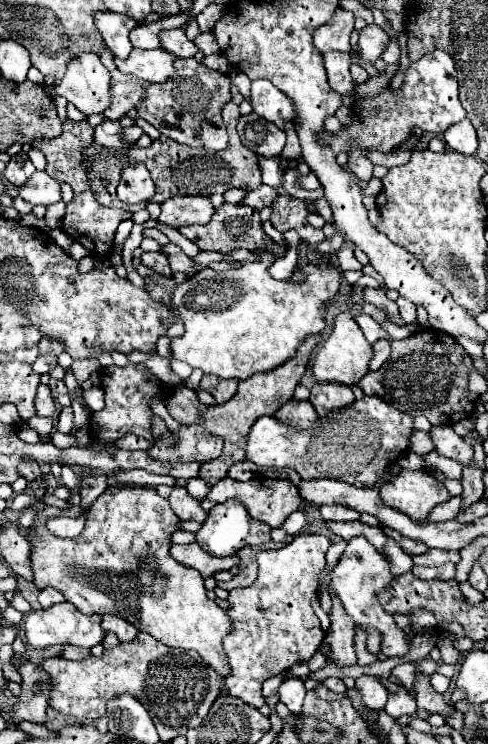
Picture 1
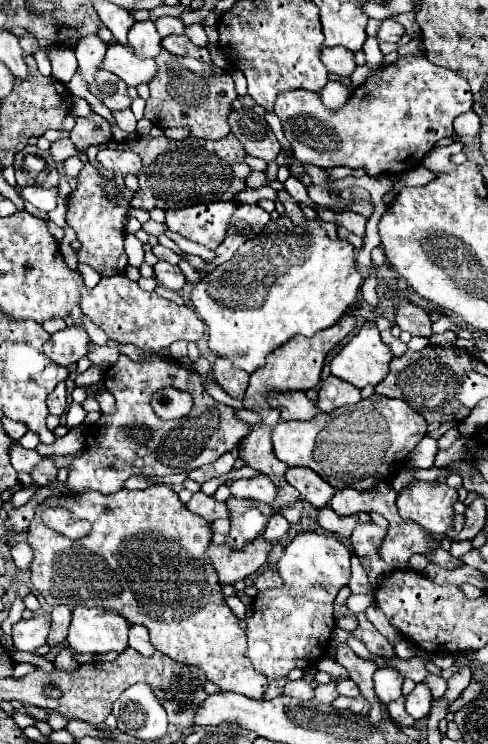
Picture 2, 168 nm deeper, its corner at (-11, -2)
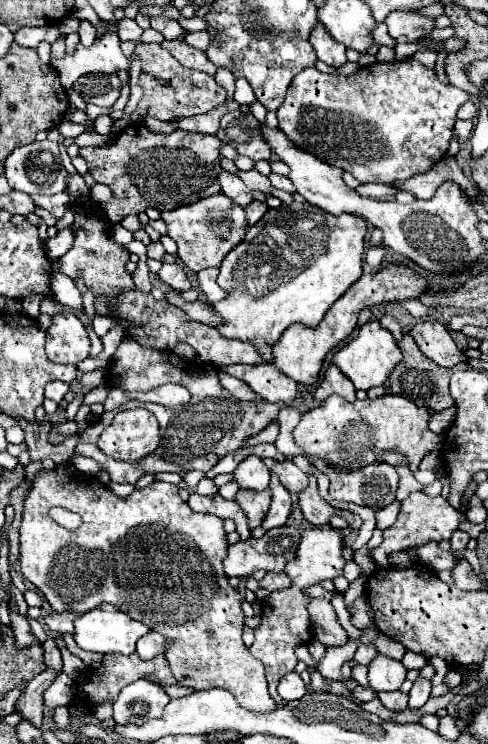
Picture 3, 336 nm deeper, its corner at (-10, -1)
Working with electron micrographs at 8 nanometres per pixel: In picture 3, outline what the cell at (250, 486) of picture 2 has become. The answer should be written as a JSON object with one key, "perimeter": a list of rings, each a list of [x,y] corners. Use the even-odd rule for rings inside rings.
{"perimeter":[[[250,456],[238,466],[238,470],[234,470],[234,480],[242,490],[266,490],[270,472],[258,456]]]}

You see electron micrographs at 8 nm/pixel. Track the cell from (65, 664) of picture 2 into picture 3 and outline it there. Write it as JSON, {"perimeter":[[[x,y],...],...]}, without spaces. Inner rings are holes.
{"perimeter":[[[44,670],[34,680],[28,682],[26,692],[16,702],[16,710],[22,712],[22,716],[26,720],[30,720],[36,728],[40,728],[40,722],[42,722],[42,708],[44,708],[42,692],[56,680],[56,676],[58,676],[56,670]]]}

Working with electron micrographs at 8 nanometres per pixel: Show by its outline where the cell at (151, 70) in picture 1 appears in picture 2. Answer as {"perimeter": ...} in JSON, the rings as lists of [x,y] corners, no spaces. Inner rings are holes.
{"perimeter":[[[111,43],[111,45],[107,45],[107,53],[101,63],[101,69],[115,73],[129,87],[135,87],[139,83],[147,83],[153,79],[155,61],[153,59],[137,59],[129,45]]]}

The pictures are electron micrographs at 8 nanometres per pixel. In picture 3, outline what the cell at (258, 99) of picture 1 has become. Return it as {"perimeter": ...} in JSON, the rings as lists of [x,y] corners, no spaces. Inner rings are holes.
{"perimeter":[[[406,58],[402,62],[376,62],[372,66],[364,66],[348,78],[322,74],[316,68],[302,70],[292,80],[276,116],[280,130],[298,148],[314,154],[326,164],[350,172],[362,184],[392,184],[394,180],[406,180],[414,174],[430,170],[446,154],[454,136],[456,112],[468,98],[470,96],[464,90],[440,82],[436,70],[426,68],[414,58]]]}

